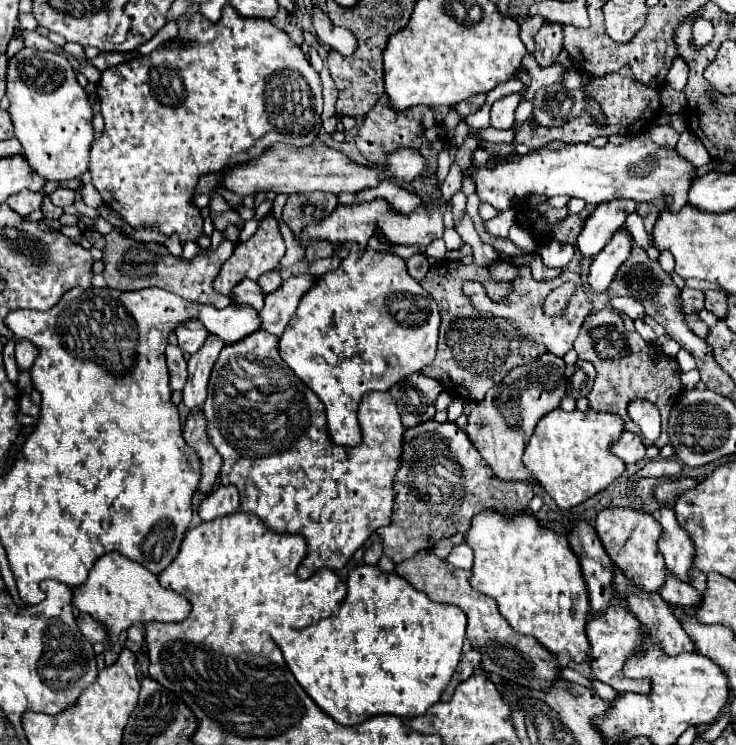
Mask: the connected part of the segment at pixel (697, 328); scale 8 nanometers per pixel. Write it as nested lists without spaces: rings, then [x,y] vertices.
[[[691,314],[691,316],[687,316],[687,322],[689,322],[689,328],[691,328],[691,332],[693,332],[693,334],[697,334],[699,338],[705,338],[705,334],[709,332],[707,324],[705,324],[705,322],[701,322],[697,314]]]

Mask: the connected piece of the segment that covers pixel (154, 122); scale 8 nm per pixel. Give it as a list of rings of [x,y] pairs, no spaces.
[[[225,6],[223,16],[221,16],[219,22],[209,22],[205,16],[195,12],[191,16],[179,16],[177,26],[179,26],[179,38],[185,40],[185,44],[179,44],[175,48],[169,48],[167,44],[159,46],[157,50],[153,50],[147,56],[137,56],[137,58],[127,60],[119,66],[111,66],[101,74],[101,80],[97,84],[97,96],[99,96],[99,104],[101,104],[101,116],[105,120],[105,130],[91,144],[89,170],[93,174],[93,186],[99,190],[103,202],[109,208],[113,208],[121,218],[125,218],[131,226],[151,228],[151,230],[155,226],[155,230],[159,230],[167,238],[173,232],[177,232],[181,242],[187,242],[187,240],[197,240],[197,236],[203,234],[203,218],[199,214],[199,208],[195,208],[189,202],[199,176],[209,174],[209,172],[219,172],[227,164],[241,164],[241,162],[247,162],[249,158],[257,158],[273,142],[287,142],[291,146],[309,146],[309,144],[313,144],[317,134],[319,134],[319,128],[321,128],[323,98],[321,98],[319,74],[309,64],[303,50],[283,30],[273,26],[269,20],[239,18],[237,10],[233,10],[231,6]]]

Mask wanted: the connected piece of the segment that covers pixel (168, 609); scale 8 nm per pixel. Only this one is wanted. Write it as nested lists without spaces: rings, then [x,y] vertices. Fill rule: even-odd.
[[[109,552],[97,558],[93,570],[89,572],[89,578],[73,590],[73,604],[79,612],[87,612],[103,622],[109,630],[111,642],[117,642],[119,634],[131,624],[145,624],[149,620],[181,622],[189,616],[191,610],[185,596],[163,588],[155,574],[119,552]]]

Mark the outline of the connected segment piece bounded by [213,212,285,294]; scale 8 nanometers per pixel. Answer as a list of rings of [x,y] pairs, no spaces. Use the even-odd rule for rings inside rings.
[[[269,212],[269,214],[263,218],[263,222],[261,222],[261,226],[257,228],[257,232],[255,232],[249,240],[239,242],[239,244],[235,246],[233,256],[231,256],[231,258],[223,264],[223,268],[219,270],[213,286],[215,286],[215,290],[219,290],[221,294],[231,294],[231,288],[233,288],[239,280],[243,280],[243,278],[257,280],[263,272],[269,272],[269,270],[273,270],[273,268],[279,268],[279,260],[281,260],[283,256],[285,256],[285,242],[283,242],[283,238],[281,238],[279,224],[277,224],[275,216]]]

